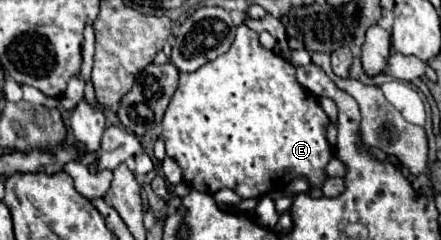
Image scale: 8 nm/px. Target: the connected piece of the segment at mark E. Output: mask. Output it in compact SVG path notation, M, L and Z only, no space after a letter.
M247 25L237 27L231 49L215 61L205 63L195 73L183 73L179 87L163 117L163 141L167 155L183 169L183 181L203 193L213 195L227 187L239 197L261 197L283 191L293 179L305 177L311 187L321 187L327 179L327 163L333 149L325 137L329 117L319 107L317 97L295 81L295 67L273 51L259 45L259 35Z

